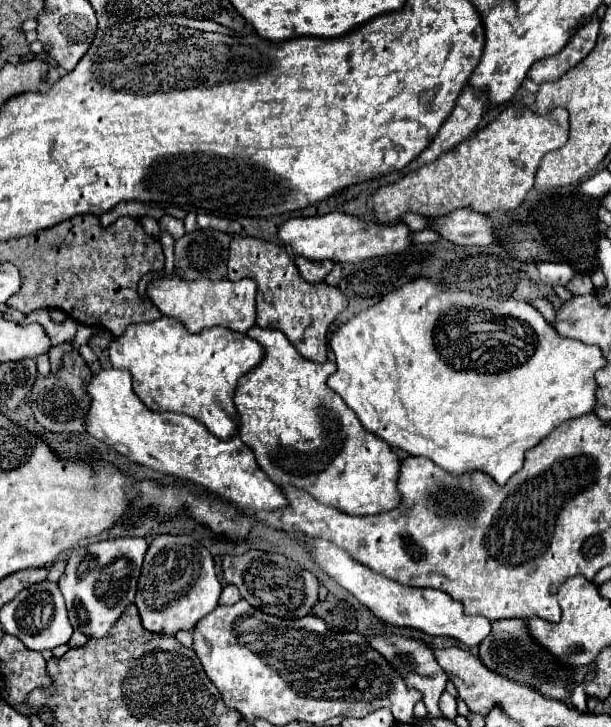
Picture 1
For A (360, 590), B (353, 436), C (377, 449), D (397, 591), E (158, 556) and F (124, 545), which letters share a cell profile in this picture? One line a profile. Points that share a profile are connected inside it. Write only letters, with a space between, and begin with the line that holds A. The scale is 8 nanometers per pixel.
A D
B C
E
F

